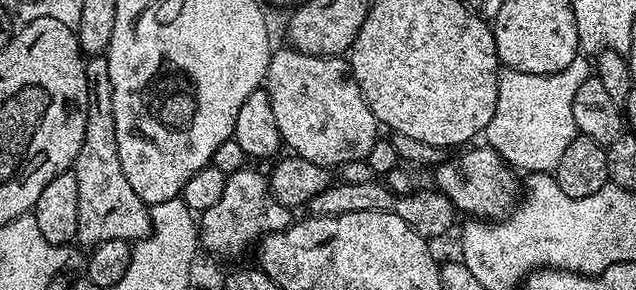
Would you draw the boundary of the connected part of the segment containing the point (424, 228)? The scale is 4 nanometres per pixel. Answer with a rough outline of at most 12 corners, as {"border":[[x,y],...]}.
{"border":[[379,180],[332,183],[320,215],[387,209],[426,239],[458,217],[439,191],[396,197]]}

